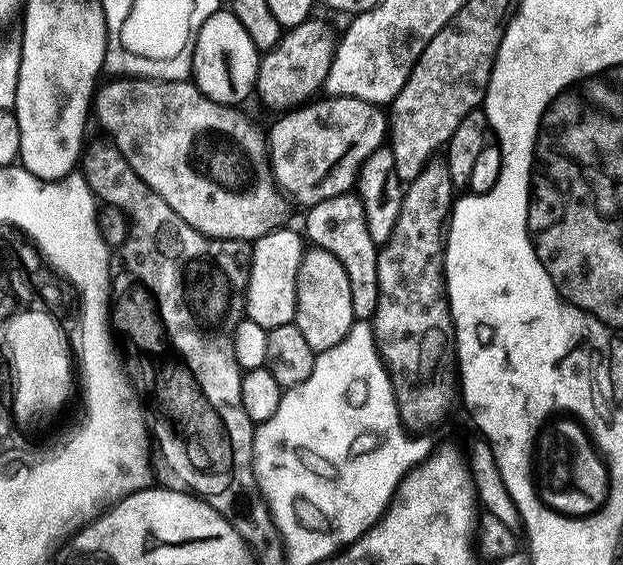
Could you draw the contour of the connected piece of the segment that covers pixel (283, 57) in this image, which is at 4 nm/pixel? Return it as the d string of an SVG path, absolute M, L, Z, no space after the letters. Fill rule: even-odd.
M309 17L302 21L302 25L287 28L281 34L279 45L272 51L263 52L260 68L256 71L254 91L257 96L260 94L266 106L288 109L303 104L314 91L323 88L332 57L336 54L338 35L332 32L326 20L316 18Z

